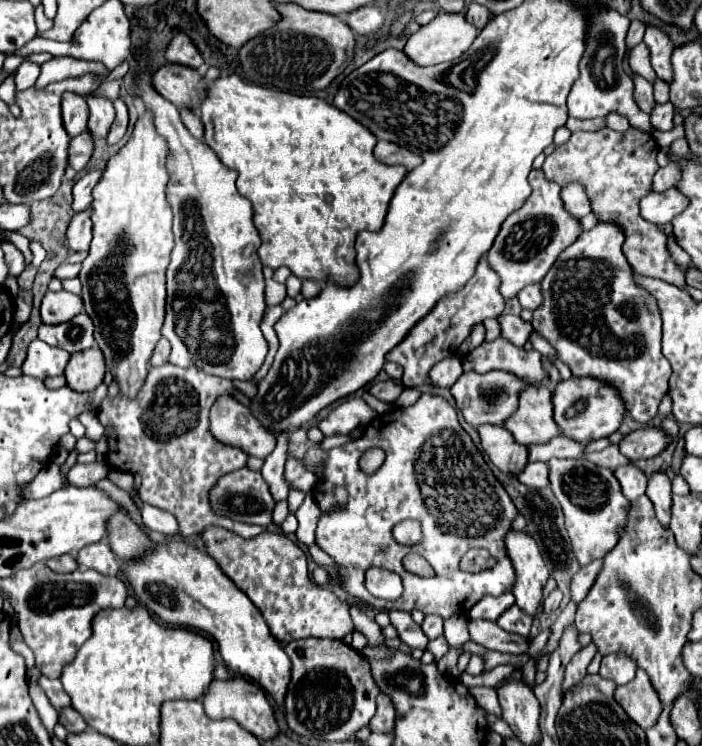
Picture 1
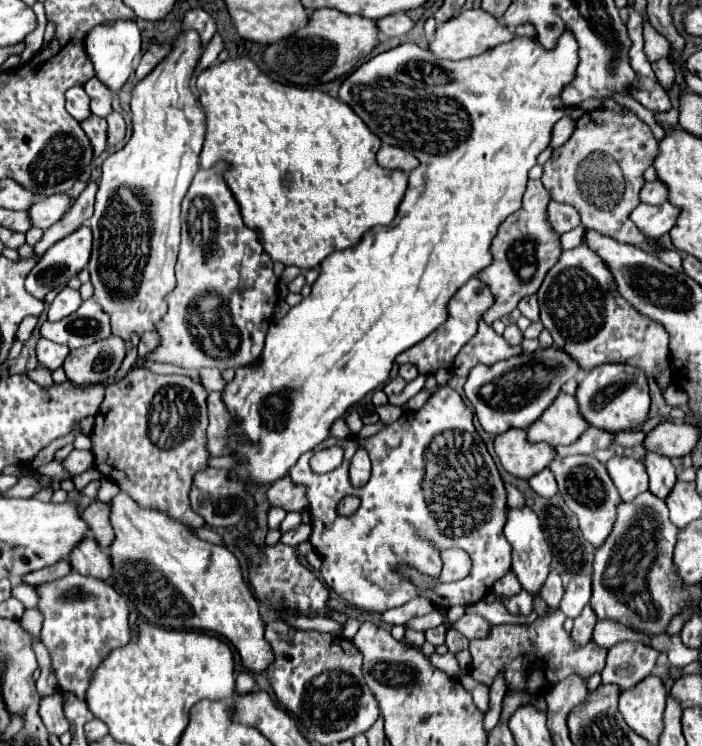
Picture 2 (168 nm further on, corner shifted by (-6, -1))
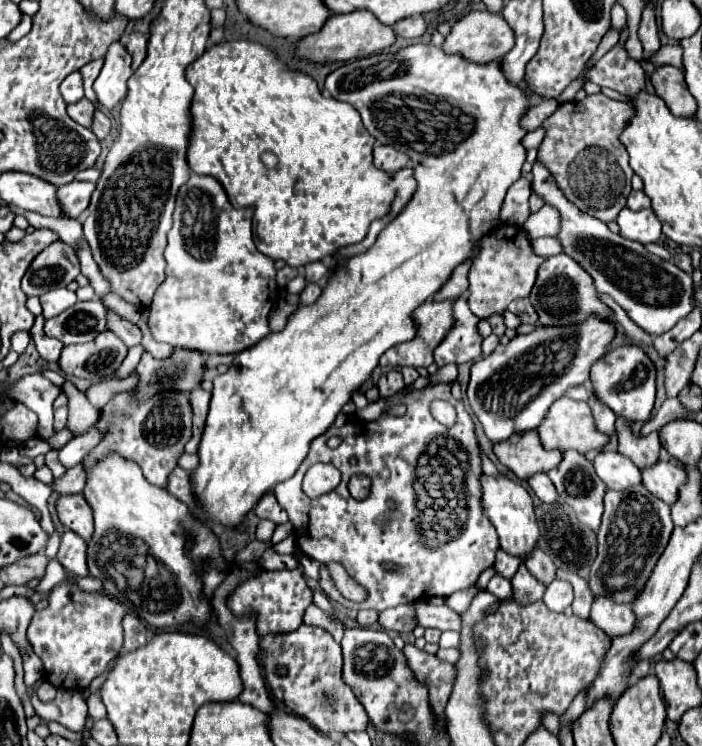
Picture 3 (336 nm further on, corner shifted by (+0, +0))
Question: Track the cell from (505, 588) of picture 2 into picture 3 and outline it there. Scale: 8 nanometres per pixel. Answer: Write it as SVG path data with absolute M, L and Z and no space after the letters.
M497 550L497 560L495 560L495 570L499 572L499 574L503 574L505 578L513 578L513 574L517 572L517 568L519 568L519 564L521 564L521 558L517 558L517 556L513 556L513 554L507 554L505 550Z

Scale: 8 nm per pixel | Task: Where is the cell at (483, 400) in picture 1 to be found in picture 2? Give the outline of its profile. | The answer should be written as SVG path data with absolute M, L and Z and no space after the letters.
M551 347L551 349L539 349L533 355L523 353L515 359L509 359L507 363L477 365L471 369L463 389L475 409L481 427L495 437L511 427L517 429L529 427L557 397L561 385L573 379L577 373L579 367L575 367L575 361L563 355L563 351Z

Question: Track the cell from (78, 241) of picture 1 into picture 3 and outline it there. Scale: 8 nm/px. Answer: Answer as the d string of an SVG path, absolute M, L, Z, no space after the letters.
M57 240L47 246L31 262L23 278L23 292L27 296L41 296L53 288L67 286L79 276L77 252L65 242Z

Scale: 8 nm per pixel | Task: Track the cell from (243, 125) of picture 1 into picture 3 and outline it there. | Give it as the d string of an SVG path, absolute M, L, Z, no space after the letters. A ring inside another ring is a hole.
M233 40L213 44L187 66L185 76L195 86L187 164L195 174L217 178L235 208L255 206L255 244L269 258L281 258L297 268L331 258L341 246L361 242L369 222L389 210L393 180L387 172L373 166L375 138L361 126L361 116L353 106L325 98L309 74L289 70L261 42ZM263 152L273 152L277 166L267 168L261 162Z

